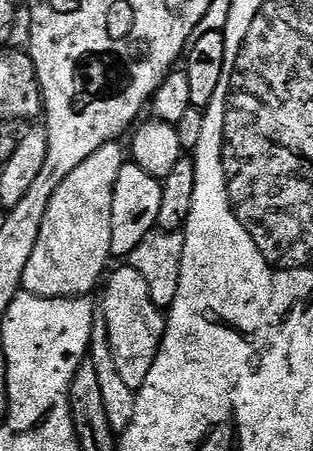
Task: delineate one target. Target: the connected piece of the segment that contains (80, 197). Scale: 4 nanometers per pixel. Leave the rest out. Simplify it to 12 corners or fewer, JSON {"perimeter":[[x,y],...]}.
{"perimeter":[[100,146],[52,194],[21,291],[90,296],[127,163]]}

